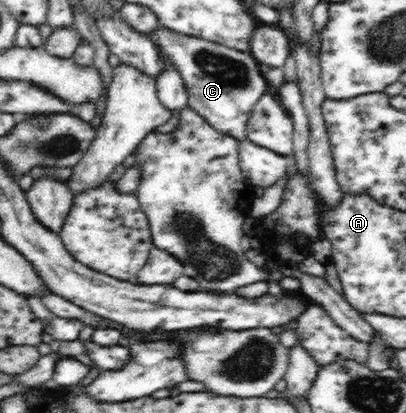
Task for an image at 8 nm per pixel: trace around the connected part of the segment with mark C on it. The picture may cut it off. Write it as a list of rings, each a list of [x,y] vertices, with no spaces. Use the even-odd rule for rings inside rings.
[[[164,27],[146,35],[165,53],[165,57],[182,76],[189,97],[188,107],[217,131],[244,140],[252,108],[268,87],[268,82],[260,72],[260,63],[249,52],[236,51]]]

